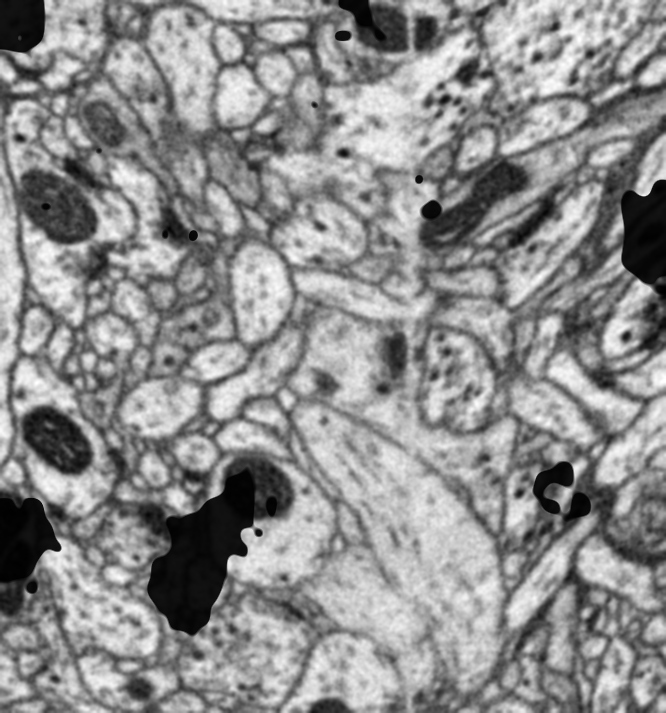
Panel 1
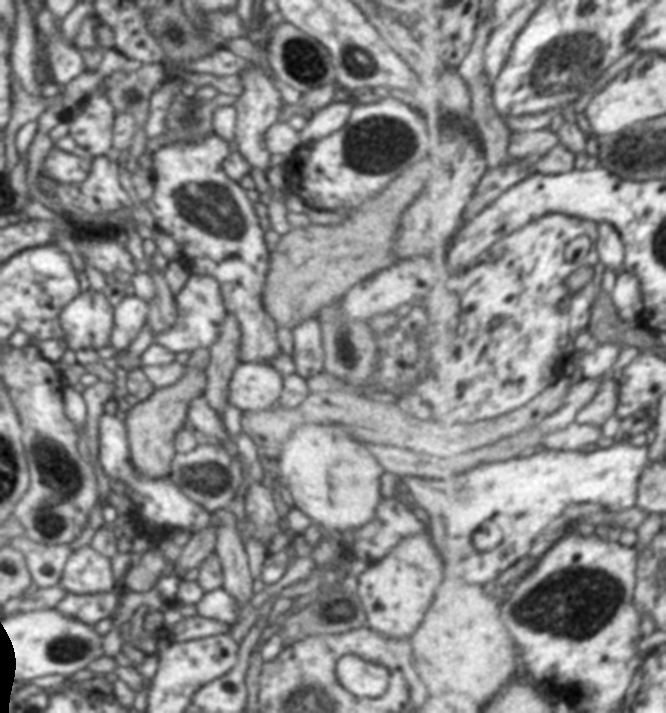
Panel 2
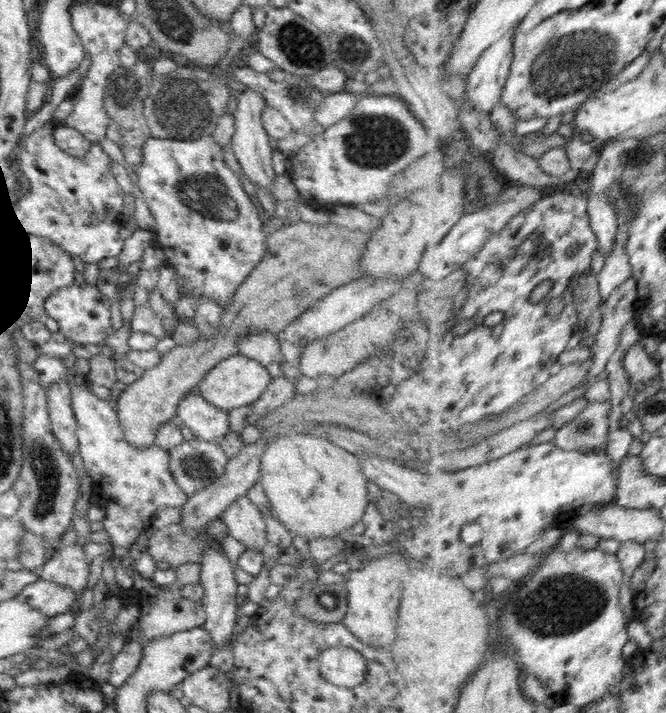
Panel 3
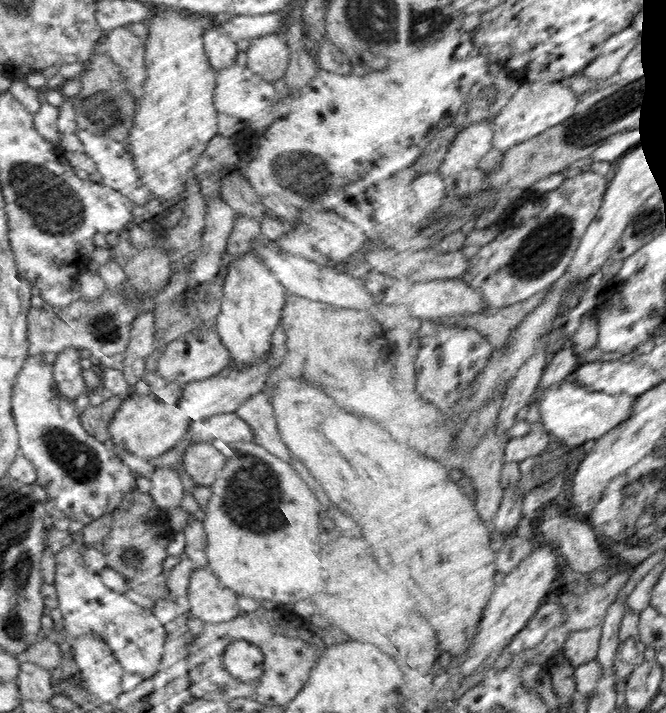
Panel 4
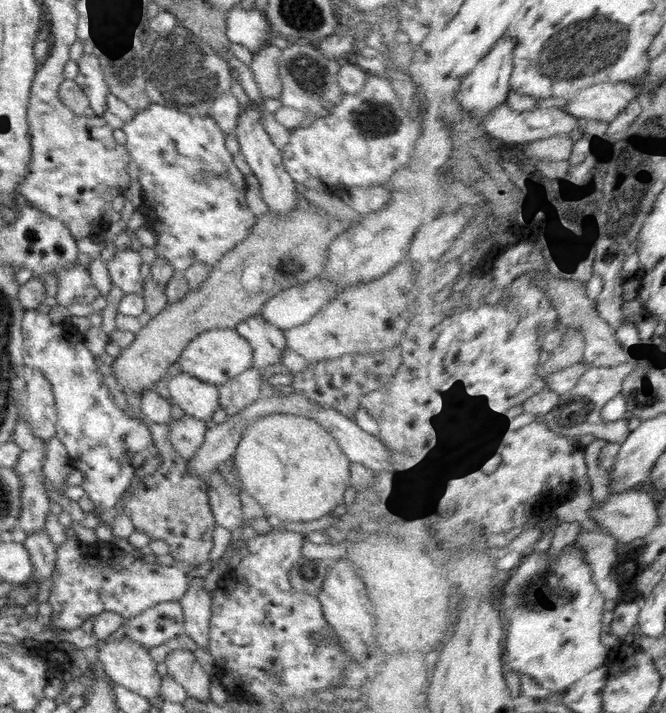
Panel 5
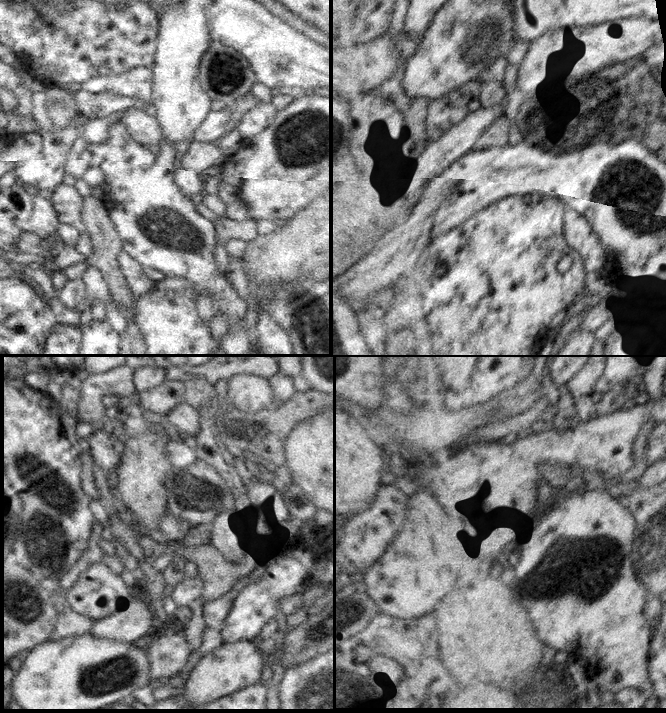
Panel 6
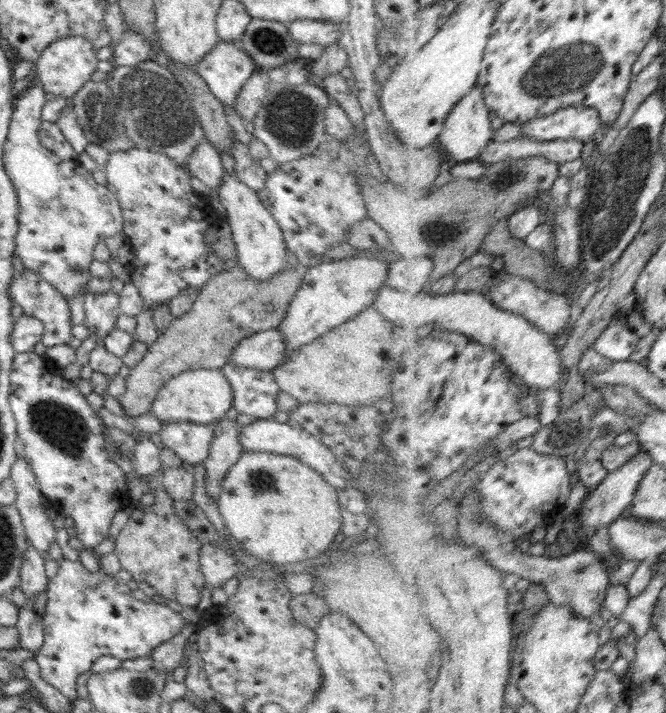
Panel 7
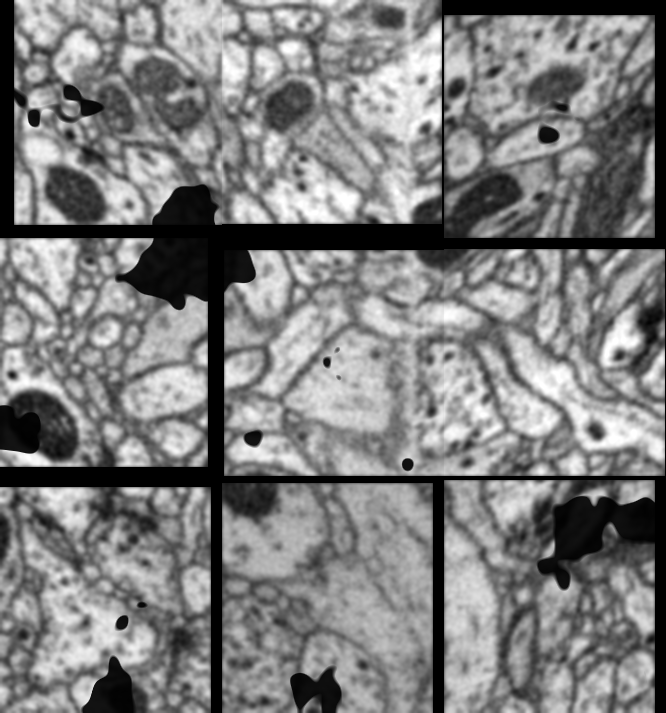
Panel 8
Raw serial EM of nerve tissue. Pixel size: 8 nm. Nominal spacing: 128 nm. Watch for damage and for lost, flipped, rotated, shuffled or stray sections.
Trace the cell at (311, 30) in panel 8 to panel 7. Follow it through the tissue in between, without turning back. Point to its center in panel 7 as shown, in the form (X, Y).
(326, 33)

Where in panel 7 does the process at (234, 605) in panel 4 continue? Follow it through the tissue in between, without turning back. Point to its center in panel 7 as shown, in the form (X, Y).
(218, 567)

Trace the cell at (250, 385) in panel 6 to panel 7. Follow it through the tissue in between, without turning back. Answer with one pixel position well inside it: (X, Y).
(200, 396)

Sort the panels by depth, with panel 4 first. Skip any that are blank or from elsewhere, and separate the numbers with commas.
4, 1, 8, 7, 5, 3, 2, 6

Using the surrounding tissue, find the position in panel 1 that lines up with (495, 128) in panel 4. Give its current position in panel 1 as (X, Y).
(502, 135)

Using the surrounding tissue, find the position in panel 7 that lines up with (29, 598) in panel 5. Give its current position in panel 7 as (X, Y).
(27, 643)

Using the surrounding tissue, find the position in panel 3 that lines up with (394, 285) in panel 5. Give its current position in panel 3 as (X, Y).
(402, 307)

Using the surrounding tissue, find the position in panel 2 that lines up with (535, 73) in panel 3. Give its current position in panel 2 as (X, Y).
(534, 74)

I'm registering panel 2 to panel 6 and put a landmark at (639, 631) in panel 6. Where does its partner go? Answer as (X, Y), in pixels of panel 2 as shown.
(620, 669)

